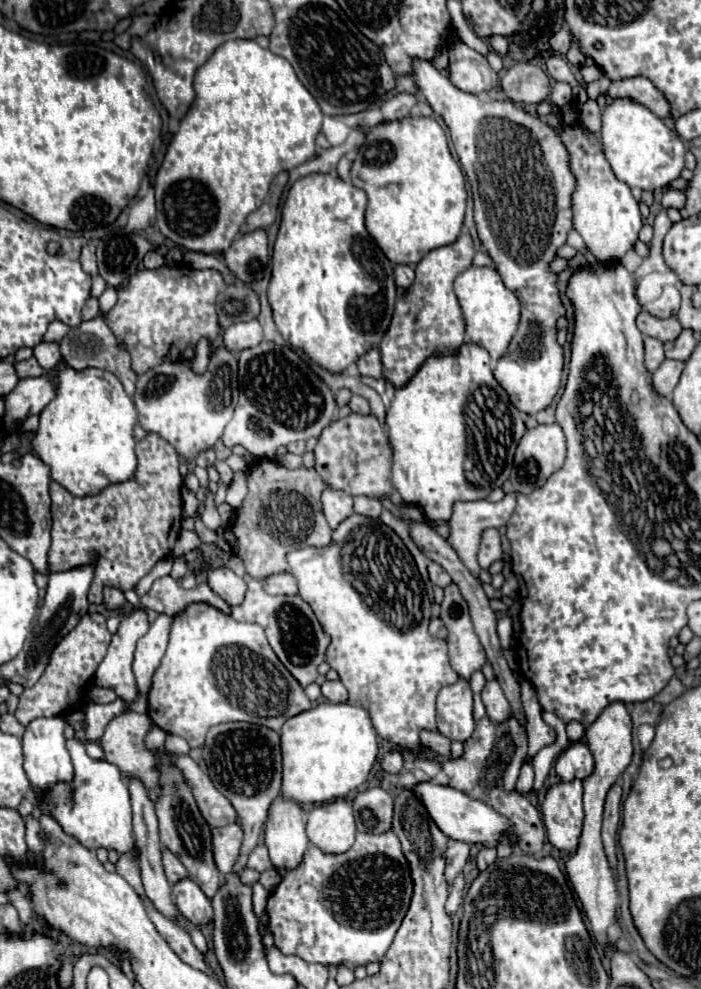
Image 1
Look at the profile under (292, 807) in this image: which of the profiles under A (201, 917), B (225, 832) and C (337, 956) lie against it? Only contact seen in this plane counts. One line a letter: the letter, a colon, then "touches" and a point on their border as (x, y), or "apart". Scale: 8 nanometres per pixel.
A: apart
B: apart
C: touches (301, 858)

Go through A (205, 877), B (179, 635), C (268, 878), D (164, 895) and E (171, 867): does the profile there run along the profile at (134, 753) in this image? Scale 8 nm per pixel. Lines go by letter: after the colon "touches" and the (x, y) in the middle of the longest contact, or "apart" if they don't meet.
A: touches (159, 779)
B: touches (149, 718)
C: apart
D: touches (143, 786)
E: apart

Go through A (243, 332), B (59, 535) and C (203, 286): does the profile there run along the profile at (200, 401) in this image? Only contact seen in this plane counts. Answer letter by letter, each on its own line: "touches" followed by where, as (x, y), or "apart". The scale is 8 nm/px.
A: touches (228, 348)
B: touches (168, 442)
C: touches (157, 365)

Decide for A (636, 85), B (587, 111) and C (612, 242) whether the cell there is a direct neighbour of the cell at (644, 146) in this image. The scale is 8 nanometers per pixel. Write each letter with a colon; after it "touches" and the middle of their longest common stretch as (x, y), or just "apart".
A: touches (642, 105)
B: touches (601, 121)
C: touches (611, 167)

